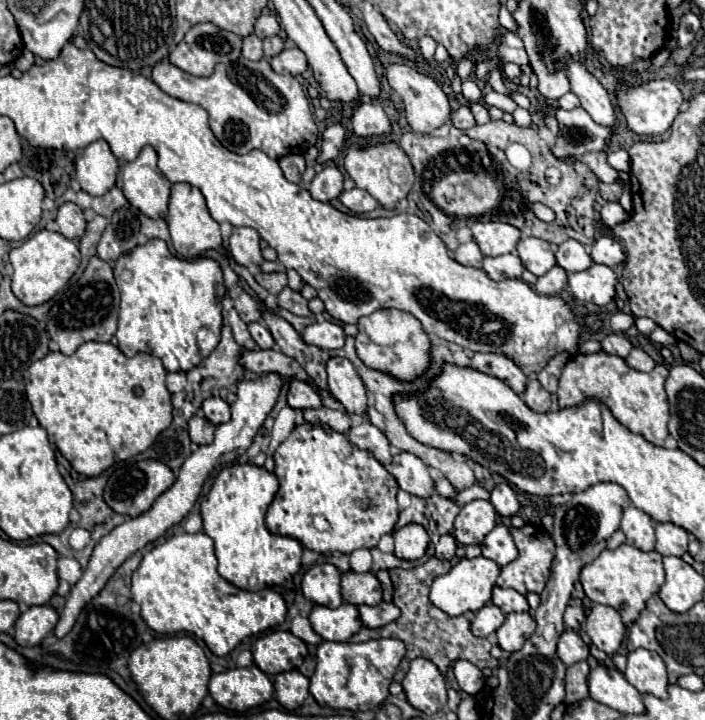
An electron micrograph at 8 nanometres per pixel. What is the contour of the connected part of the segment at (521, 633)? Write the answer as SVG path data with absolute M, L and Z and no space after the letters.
M508 613L506 621L498 629L498 645L504 651L514 653L534 633L534 629L536 629L536 621L532 619L530 613Z

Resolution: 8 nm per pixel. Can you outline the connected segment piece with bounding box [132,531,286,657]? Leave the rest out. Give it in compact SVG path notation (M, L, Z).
M180 533L166 539L162 545L150 549L138 569L132 575L132 599L142 607L142 619L148 623L150 629L156 633L172 635L186 631L202 639L214 655L228 655L244 637L264 633L276 625L280 625L286 617L286 601L274 589L262 591L244 591L222 579L216 571L216 555L214 555L214 541L206 533Z

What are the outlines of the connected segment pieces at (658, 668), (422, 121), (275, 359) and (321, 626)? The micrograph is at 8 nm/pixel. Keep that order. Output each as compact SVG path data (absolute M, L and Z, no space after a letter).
M636 649L628 653L628 665L624 677L642 693L650 693L654 697L668 697L668 675L662 657L648 649Z
M394 63L394 65L386 67L386 77L388 77L388 83L392 85L392 89L402 95L402 101L404 101L404 107L406 107L406 119L408 119L412 131L428 135L434 129L438 129L438 127L442 127L444 123L450 121L448 97L430 77L418 73L416 69L412 69L404 63Z
M258 349L258 351L240 351L240 365L252 373L278 373L282 377L294 377L300 381L310 381L304 369L292 361L292 357L286 357L284 353L278 353L274 349Z
M342 603L336 609L314 605L308 619L314 631L326 641L348 641L362 627L358 609L356 605L350 605L350 603Z

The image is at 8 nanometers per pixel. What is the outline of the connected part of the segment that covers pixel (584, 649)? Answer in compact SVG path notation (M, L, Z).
M566 629L560 635L560 641L558 641L558 657L566 665L574 665L578 661L586 661L586 657L588 657L588 645L582 641L582 637L576 631Z

